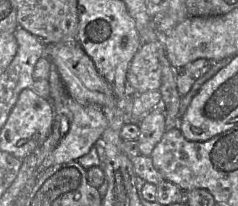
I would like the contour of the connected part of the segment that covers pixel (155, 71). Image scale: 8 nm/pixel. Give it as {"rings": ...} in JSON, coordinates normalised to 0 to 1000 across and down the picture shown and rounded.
{"rings":[[[672,209],[597,214],[550,296],[529,413],[563,456],[660,442],[676,422],[681,335],[668,296]]]}

